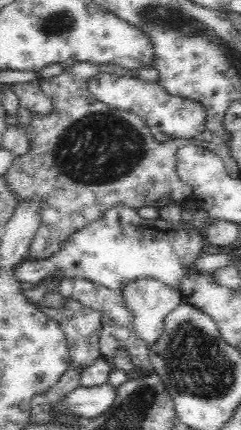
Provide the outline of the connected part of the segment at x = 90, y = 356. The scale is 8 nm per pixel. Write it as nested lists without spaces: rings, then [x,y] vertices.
[[[68,299],[61,308],[49,308],[43,303],[36,307],[49,318],[56,320],[66,336],[70,362],[80,370],[101,357],[100,335],[102,314],[81,301]]]

